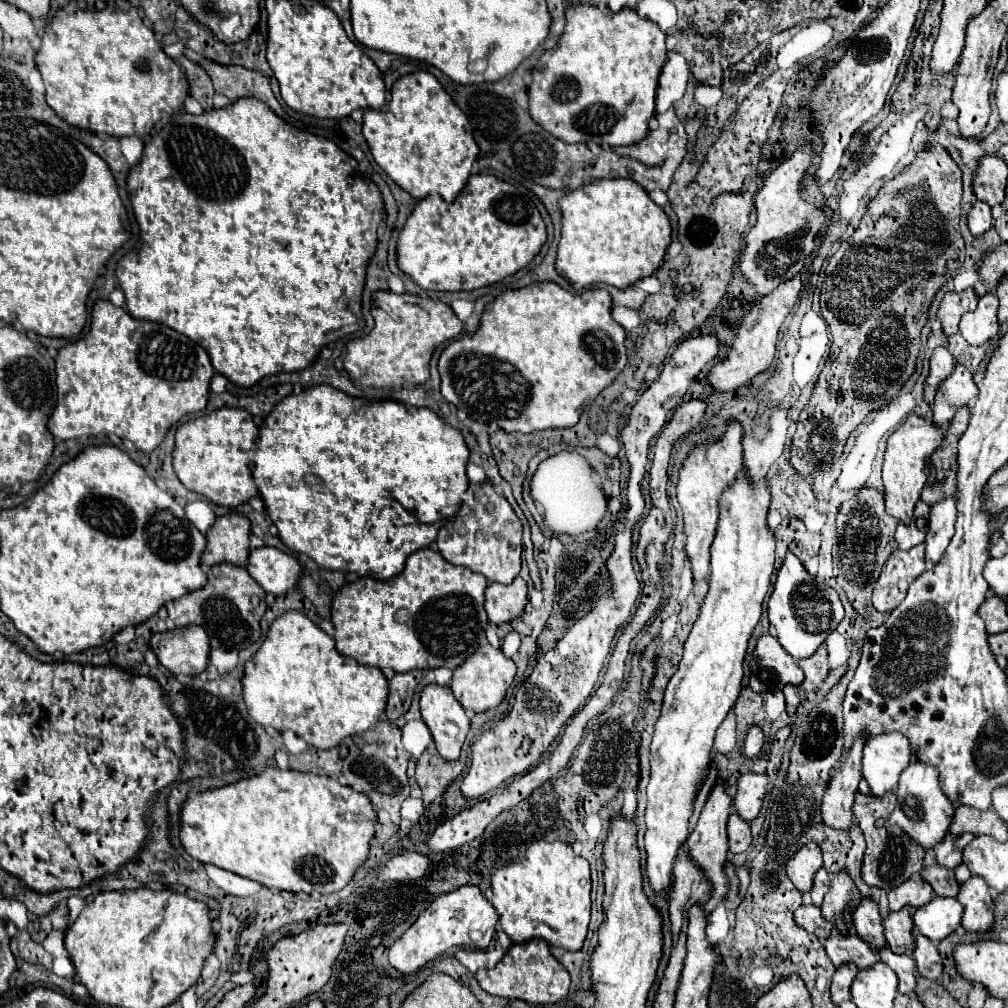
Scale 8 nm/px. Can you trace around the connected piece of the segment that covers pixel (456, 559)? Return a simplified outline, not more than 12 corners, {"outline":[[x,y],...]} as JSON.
{"outline":[[470,484],[440,554],[512,584],[522,524],[492,484]]}

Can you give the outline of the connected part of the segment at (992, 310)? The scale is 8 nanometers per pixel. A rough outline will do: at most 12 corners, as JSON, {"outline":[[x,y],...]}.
{"outline":[[994,294],[960,320],[960,334],[970,346],[982,346],[1000,332]]}

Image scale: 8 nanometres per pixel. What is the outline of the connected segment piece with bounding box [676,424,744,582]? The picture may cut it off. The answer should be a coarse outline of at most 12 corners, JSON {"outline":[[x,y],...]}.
{"outline":[[740,424],[686,458],[676,486],[694,582],[710,578],[720,496],[744,470]]}

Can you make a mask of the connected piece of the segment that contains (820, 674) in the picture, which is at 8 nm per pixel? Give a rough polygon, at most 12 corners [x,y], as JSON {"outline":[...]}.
{"outline":[[826,644],[818,652],[800,662],[806,674],[804,692],[812,688],[812,682],[824,682],[828,676]]}

